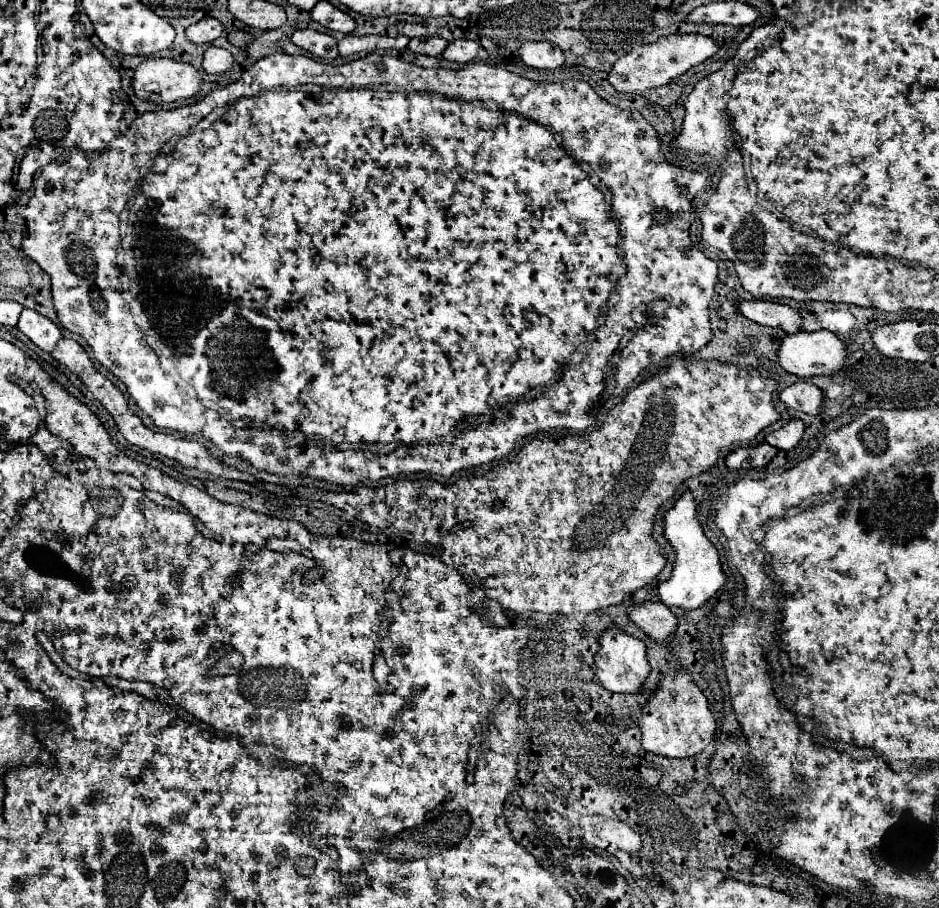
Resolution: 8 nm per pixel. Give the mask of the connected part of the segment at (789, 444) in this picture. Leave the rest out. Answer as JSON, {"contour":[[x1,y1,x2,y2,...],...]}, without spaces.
{"contour":[[791,420,789,424,785,424,781,430,777,432,771,432,765,440,779,448,779,450,793,450,801,438,803,438,803,432,805,432,805,424,801,420]]}

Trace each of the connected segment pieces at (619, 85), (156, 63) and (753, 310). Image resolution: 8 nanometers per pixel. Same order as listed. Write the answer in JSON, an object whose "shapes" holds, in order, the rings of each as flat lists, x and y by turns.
{"shapes":[[[703,34,665,36,665,38,659,38,653,44,639,46,635,50,631,50,629,54,621,56,613,64,607,80,619,92,643,92,643,90,649,90,649,88,659,88,659,86,669,84,673,78,685,74,687,70,699,66,701,62,711,58,717,50,719,50,719,44,713,38,703,36]],[[147,58,133,76,135,96,153,104,191,98,201,84,203,78,197,68,173,58]],[[751,300,751,302,741,302,739,310,743,316,749,320,761,324,761,326,773,326,773,328,783,328,787,334,803,332,801,322,803,316,795,308,779,302,769,302,769,300]]]}

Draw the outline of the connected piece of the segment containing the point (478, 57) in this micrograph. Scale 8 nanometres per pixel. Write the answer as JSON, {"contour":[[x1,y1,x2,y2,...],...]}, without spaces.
{"contour":[[453,40,445,52,443,52,443,58,447,60,453,60,453,62,481,62,481,60,487,60,487,50,479,44,479,42,473,42,473,40]]}

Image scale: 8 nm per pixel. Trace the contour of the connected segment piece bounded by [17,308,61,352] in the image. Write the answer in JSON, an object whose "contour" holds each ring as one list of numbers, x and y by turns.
{"contour":[[23,308,17,328,45,352,53,352,61,338,61,330,49,318,29,308]]}

